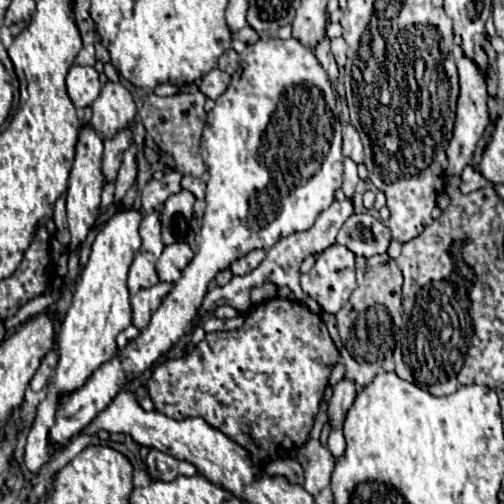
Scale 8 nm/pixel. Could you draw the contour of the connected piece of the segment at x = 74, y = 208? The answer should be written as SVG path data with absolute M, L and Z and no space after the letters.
M81 128L67 190L67 224L71 235L71 247L79 246L85 240L87 232L93 228L99 216L99 198L105 184L105 176L101 176L101 156L103 156L103 140L97 136L93 128Z

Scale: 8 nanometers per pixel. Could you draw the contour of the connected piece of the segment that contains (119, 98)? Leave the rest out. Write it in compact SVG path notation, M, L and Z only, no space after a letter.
M107 82L91 108L91 124L101 134L101 138L111 138L135 116L135 102L131 98L131 92L121 82Z

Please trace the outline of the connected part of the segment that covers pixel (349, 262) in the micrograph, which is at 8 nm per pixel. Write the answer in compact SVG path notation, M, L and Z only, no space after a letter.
M341 244L323 250L307 276L301 276L301 288L321 306L323 312L337 314L357 288L355 254Z

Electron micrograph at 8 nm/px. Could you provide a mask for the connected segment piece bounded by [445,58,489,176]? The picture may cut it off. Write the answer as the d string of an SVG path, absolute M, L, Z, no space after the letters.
M463 58L457 60L457 70L459 70L459 98L457 98L457 120L455 120L455 128L453 128L453 140L449 142L447 148L447 176L459 176L463 172L463 168L471 162L473 150L479 142L479 138L483 136L485 126L489 124L489 112L487 112L487 86L485 86L485 78L479 72L479 68Z

